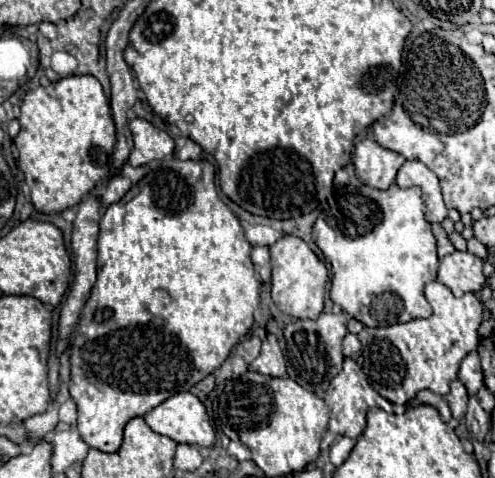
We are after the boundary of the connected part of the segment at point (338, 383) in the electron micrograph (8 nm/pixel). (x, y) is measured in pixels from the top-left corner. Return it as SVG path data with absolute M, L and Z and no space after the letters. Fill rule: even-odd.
M344 358L344 368L342 372L330 382L330 388L326 390L324 396L328 408L330 408L330 430L334 434L342 434L348 438L358 438L362 430L366 428L366 412L372 406L380 406L382 410L391 414L394 412L394 406L386 398L382 398L366 380L364 372L352 358Z

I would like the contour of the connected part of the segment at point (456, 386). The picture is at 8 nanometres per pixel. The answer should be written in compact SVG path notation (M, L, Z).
M454 380L450 384L450 392L446 394L446 400L450 404L452 416L454 418L462 418L466 414L466 404L468 404L468 392L464 388L464 384L460 380Z

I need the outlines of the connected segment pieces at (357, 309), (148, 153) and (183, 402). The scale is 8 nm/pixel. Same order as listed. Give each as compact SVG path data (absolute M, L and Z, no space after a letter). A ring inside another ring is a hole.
M348 182L340 184L332 192L332 198L328 202L334 218L321 215L316 220L314 228L316 246L322 250L324 258L332 266L332 302L338 304L352 318L374 328L392 326L416 318L430 318L432 308L424 296L424 286L436 280L438 258L432 226L424 218L422 190L416 186L400 188L398 184L392 184L388 190L376 190L362 182Z
M142 118L130 120L130 132L134 138L134 150L130 152L132 166L144 166L152 160L162 160L174 154L174 140Z
M180 392L144 416L146 424L178 444L210 448L216 440L204 404L190 392Z

